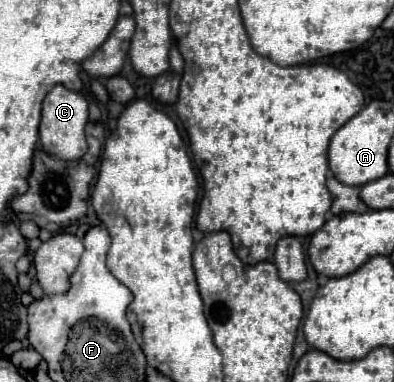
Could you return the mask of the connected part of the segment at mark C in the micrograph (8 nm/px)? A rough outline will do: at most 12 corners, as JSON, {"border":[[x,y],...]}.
{"border":[[54,86],[42,102],[40,144],[60,160],[88,150],[86,98]]}

